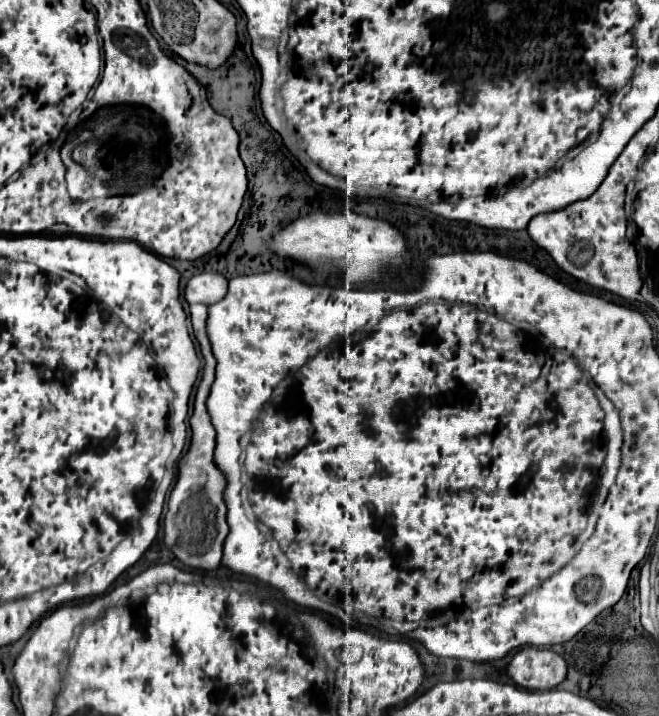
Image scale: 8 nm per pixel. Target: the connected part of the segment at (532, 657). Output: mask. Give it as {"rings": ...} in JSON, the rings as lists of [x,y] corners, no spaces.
{"rings":[[[525,645],[511,655],[505,671],[519,687],[545,691],[557,687],[565,679],[567,663],[551,649]]]}

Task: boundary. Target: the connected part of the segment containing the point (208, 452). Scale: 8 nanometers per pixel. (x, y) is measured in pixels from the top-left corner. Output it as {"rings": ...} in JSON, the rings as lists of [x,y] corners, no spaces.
{"rings":[[[195,303],[191,305],[191,325],[193,325],[193,331],[195,331],[195,337],[201,345],[201,355],[205,359],[205,367],[203,367],[203,375],[201,375],[201,383],[197,387],[197,393],[195,393],[195,411],[191,415],[191,447],[187,451],[187,455],[181,459],[179,463],[179,479],[169,495],[169,511],[165,515],[165,543],[167,547],[177,555],[177,559],[189,567],[197,567],[197,569],[217,569],[219,563],[221,563],[221,557],[223,557],[223,543],[225,543],[225,537],[229,533],[229,525],[227,525],[227,505],[225,505],[225,489],[227,489],[227,477],[223,475],[223,471],[217,467],[215,463],[215,427],[211,423],[211,415],[207,411],[207,397],[209,397],[209,389],[215,381],[215,357],[211,353],[211,343],[209,343],[209,337],[207,337],[207,305],[203,303]]]}

